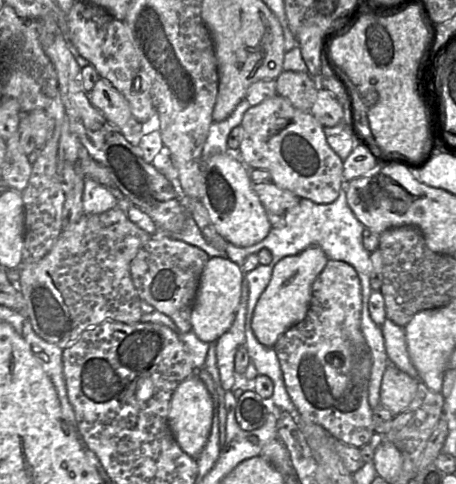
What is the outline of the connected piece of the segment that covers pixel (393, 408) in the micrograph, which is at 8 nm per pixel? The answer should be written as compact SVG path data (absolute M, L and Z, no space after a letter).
M390 362L381 382L380 404L389 409L393 416L400 414L414 398L419 382L419 379L411 377Z

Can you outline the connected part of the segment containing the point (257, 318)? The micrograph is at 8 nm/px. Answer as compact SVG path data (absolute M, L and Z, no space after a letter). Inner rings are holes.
M313 245L296 255L282 258L274 266L270 282L259 297L252 316L252 330L261 344L273 347L284 332L305 318L312 284L328 260L324 251Z

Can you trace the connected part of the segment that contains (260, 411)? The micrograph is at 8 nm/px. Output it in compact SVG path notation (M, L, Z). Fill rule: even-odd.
M246 390L237 399L235 416L242 430L253 431L262 427L267 414L263 399L254 391Z

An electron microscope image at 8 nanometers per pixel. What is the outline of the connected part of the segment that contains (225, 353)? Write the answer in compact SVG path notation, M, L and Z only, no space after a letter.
M244 273L241 285L241 298L235 319L228 331L216 341L216 364L221 387L226 392L232 390L240 382L240 377L234 372L234 360L239 346L245 344L247 304L248 282Z

